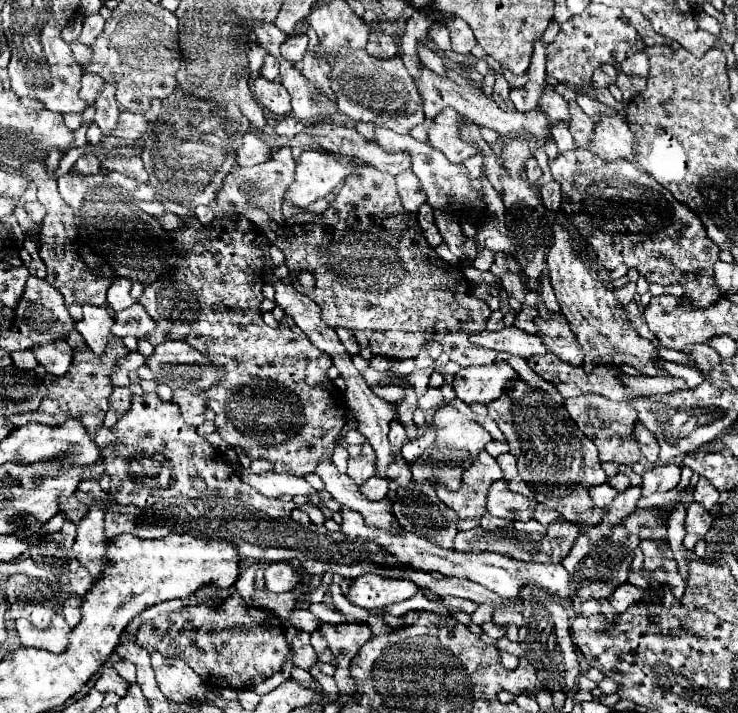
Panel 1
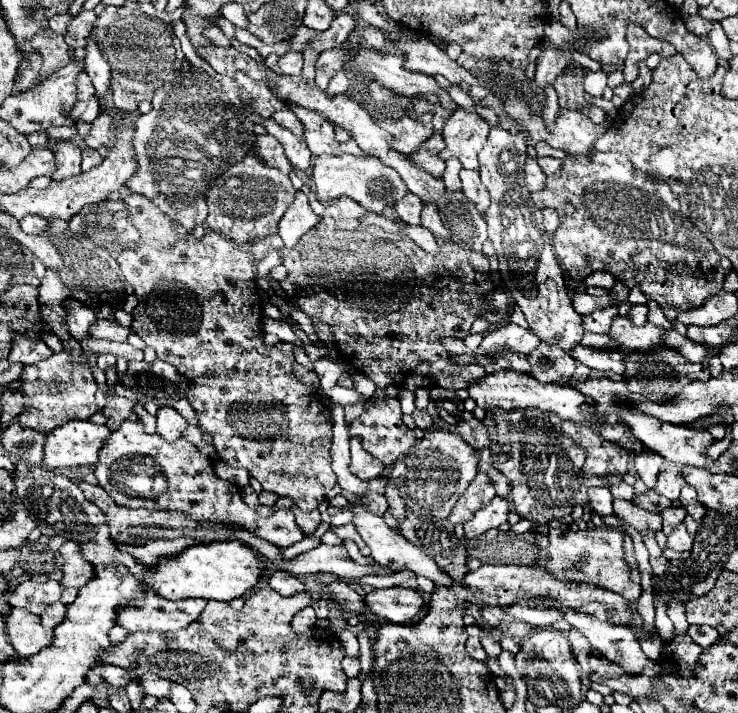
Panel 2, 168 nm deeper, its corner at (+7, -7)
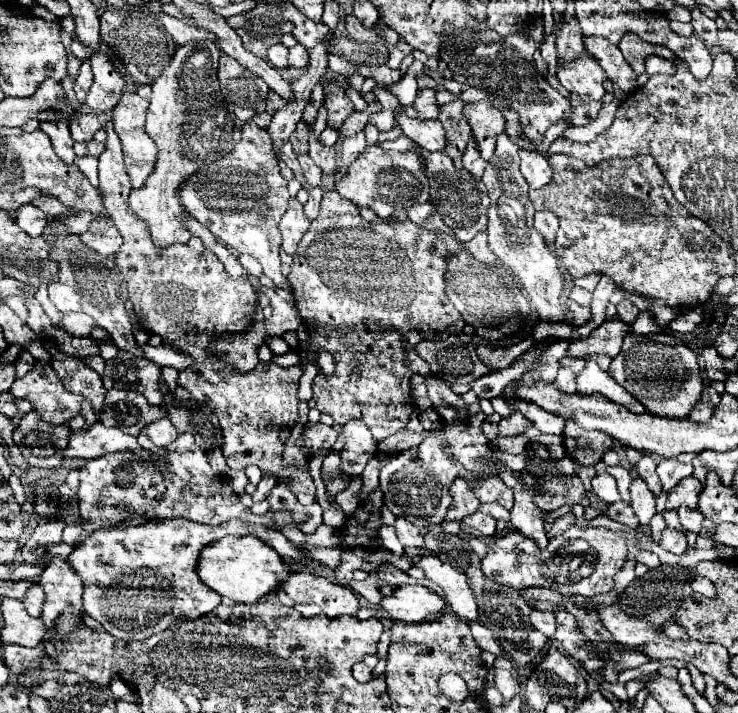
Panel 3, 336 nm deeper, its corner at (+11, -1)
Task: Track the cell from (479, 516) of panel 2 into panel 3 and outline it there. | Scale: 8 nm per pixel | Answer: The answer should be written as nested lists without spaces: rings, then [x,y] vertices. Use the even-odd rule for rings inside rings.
[[[472,513],[462,519],[462,531],[474,537],[490,537],[496,533],[496,519],[486,513]]]

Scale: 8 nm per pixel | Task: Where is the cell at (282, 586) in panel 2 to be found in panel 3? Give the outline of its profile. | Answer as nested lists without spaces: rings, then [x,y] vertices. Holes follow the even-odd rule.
[[[294,571],[292,575],[288,575],[286,583],[282,583],[280,589],[286,591],[296,603],[322,605],[326,617],[356,615],[356,611],[360,609],[360,603],[350,587],[314,577],[306,571]]]

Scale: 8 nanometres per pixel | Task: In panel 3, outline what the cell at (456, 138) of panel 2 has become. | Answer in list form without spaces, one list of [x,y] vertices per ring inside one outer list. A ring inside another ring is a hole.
[[[488,101],[480,103],[468,103],[462,109],[470,129],[472,137],[476,139],[476,147],[482,159],[490,159],[494,155],[494,145],[496,145],[496,135],[504,131],[504,117],[498,111],[496,105]]]

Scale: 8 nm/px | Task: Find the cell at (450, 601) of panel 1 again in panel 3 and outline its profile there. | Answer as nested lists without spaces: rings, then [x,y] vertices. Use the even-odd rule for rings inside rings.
[[[422,555],[422,559],[412,563],[412,567],[422,569],[426,579],[432,579],[442,587],[442,591],[448,597],[452,611],[456,615],[460,615],[460,619],[464,619],[464,621],[476,621],[478,619],[474,593],[470,591],[464,573],[456,571],[448,563],[442,563],[434,555]]]

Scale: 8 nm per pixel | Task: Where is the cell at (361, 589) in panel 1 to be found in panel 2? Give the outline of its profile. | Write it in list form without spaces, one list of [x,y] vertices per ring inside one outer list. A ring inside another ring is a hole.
[[[402,587],[378,589],[376,593],[366,595],[364,601],[368,609],[380,619],[388,619],[390,623],[402,623],[402,625],[412,623],[412,619],[420,613],[424,605],[424,597],[420,591]]]

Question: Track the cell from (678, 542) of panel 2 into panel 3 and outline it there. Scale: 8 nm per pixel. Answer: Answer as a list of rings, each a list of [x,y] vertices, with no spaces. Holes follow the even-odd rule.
[[[664,529],[662,531],[662,539],[660,539],[660,547],[670,551],[670,553],[684,553],[686,551],[686,535],[684,531],[678,529]]]

